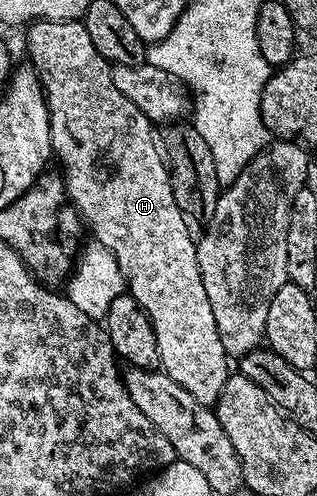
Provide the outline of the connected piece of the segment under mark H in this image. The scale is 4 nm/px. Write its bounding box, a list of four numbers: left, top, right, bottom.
[28,20,231,406]

